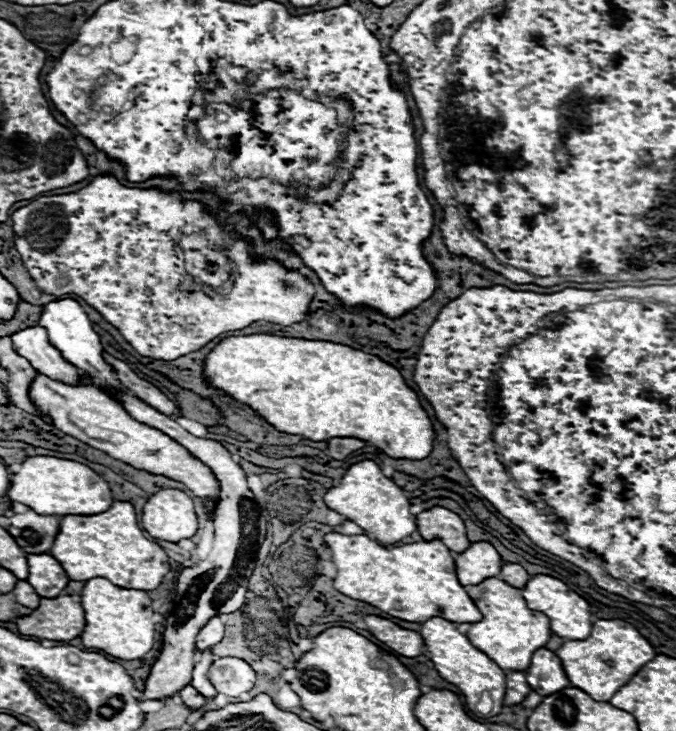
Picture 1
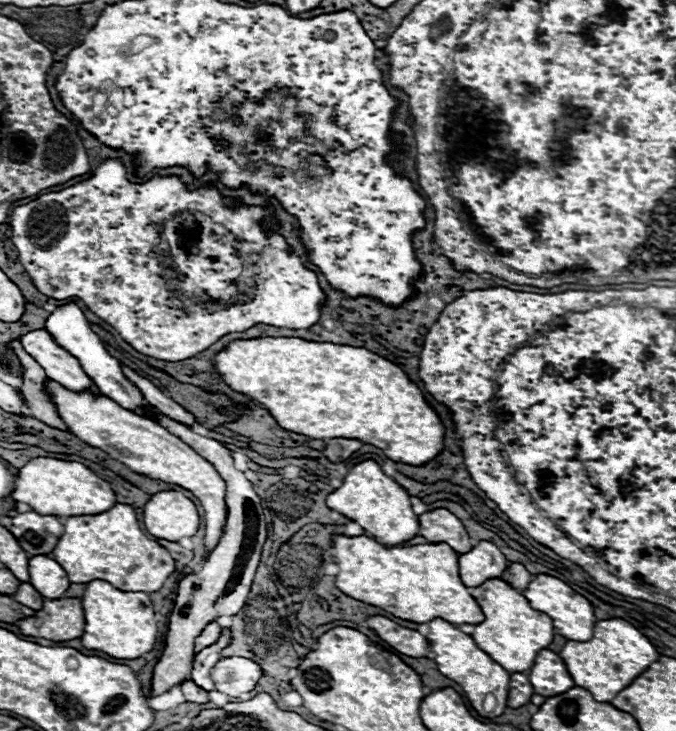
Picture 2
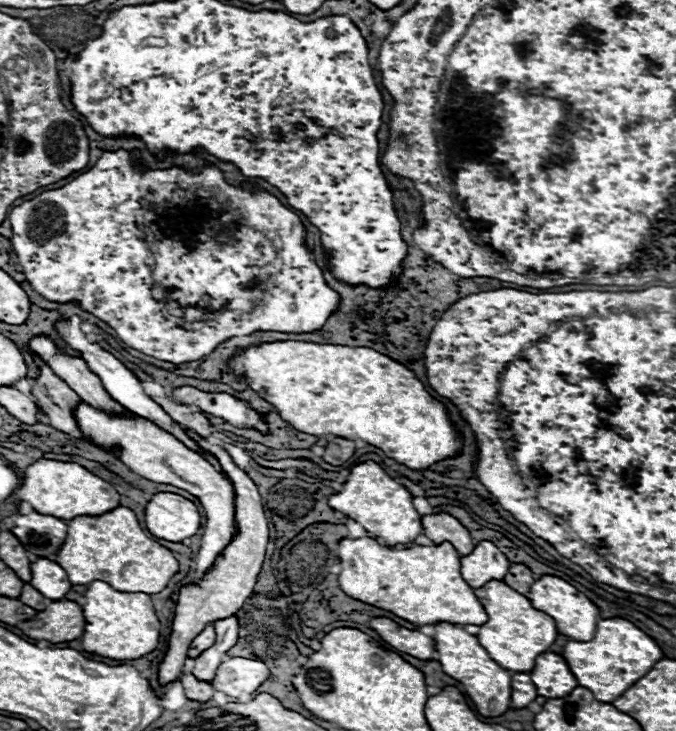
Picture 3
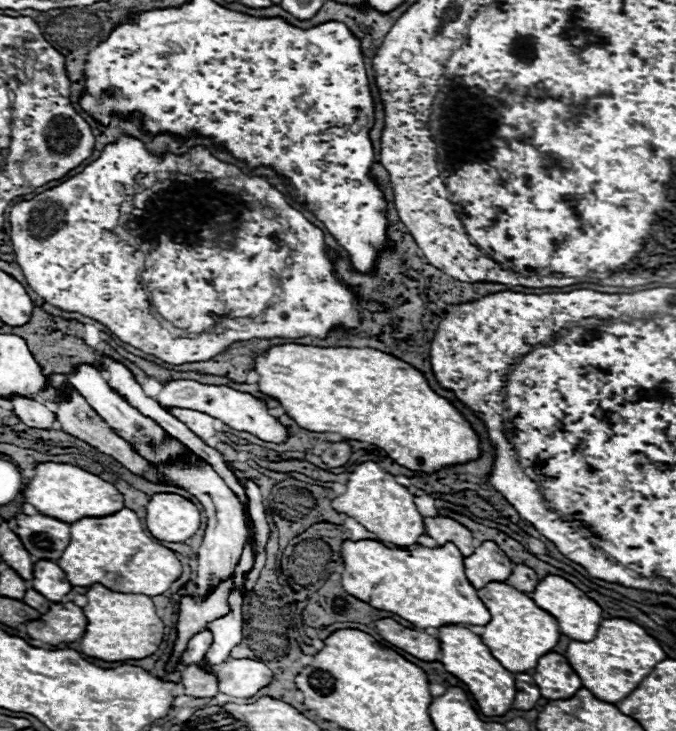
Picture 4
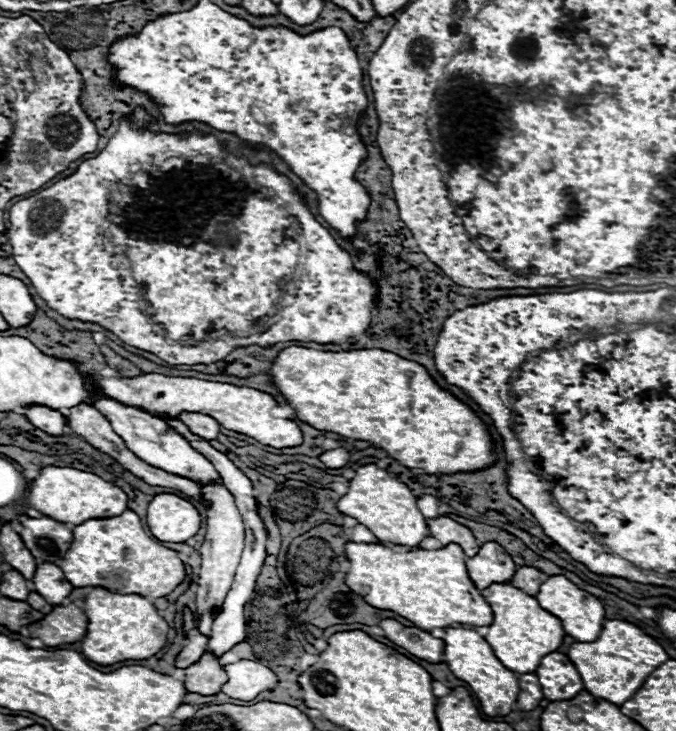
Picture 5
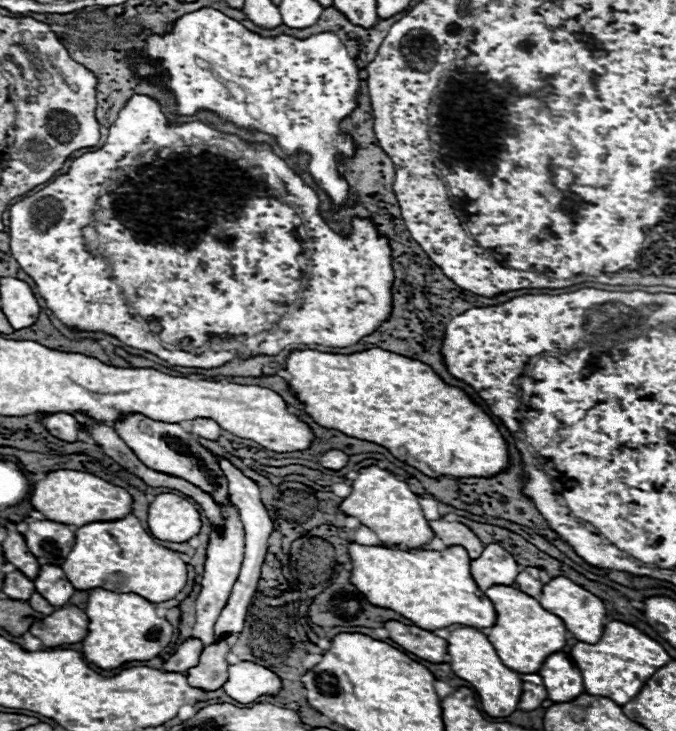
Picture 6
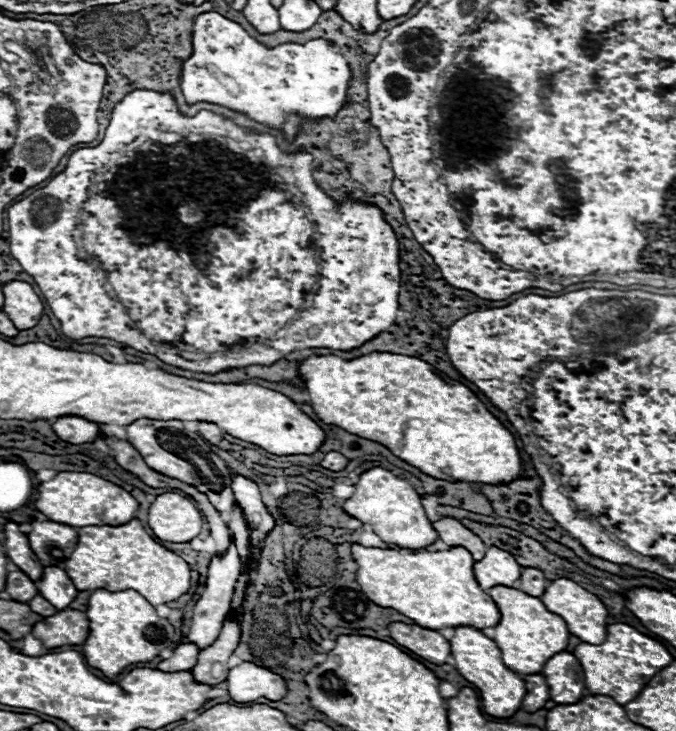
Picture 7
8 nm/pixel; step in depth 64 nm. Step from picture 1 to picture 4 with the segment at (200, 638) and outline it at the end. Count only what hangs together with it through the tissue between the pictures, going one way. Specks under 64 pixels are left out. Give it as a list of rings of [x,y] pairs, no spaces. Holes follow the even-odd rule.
[[[206,628],[204,632],[198,632],[196,636],[192,636],[192,640],[188,642],[188,648],[184,652],[184,658],[180,662],[182,664],[200,662],[204,658],[204,652],[210,648],[210,644],[212,644],[212,632]]]

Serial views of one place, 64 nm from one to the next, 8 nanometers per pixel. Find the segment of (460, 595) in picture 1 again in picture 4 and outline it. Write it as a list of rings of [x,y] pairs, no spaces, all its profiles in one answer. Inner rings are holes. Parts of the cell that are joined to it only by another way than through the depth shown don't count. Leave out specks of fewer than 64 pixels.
[[[344,540],[340,552],[344,560],[344,590],[358,600],[368,600],[374,608],[394,612],[416,628],[440,628],[444,624],[484,626],[490,620],[488,608],[466,580],[464,556],[452,542],[436,548],[392,550],[376,540]]]

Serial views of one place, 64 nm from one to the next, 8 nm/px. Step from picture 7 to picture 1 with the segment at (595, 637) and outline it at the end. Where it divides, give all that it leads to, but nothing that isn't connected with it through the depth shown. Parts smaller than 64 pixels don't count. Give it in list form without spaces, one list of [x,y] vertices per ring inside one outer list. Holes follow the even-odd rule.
[[[536,574],[522,588],[522,596],[524,596],[528,608],[544,612],[550,618],[550,630],[556,636],[560,636],[564,640],[582,640],[582,638],[590,636],[590,628],[594,624],[594,616],[590,612],[590,604],[582,596],[572,592],[558,578],[552,578],[552,576],[546,576],[546,574]]]

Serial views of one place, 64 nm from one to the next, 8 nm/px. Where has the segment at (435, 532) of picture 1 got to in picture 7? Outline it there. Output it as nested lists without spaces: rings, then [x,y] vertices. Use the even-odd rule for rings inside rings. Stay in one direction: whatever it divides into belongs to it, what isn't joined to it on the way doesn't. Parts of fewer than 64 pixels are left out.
[[[442,518],[432,522],[432,528],[438,532],[438,538],[446,542],[448,546],[464,546],[472,554],[474,560],[480,560],[488,546],[474,534],[470,532],[464,524],[460,524],[454,518]]]

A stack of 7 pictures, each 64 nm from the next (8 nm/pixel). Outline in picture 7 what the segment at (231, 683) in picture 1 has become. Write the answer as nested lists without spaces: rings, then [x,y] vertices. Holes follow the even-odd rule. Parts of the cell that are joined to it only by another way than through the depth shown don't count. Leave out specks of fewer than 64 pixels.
[[[242,662],[228,672],[228,694],[236,702],[254,702],[258,698],[280,700],[286,694],[286,682],[282,676],[256,666],[252,662]]]

